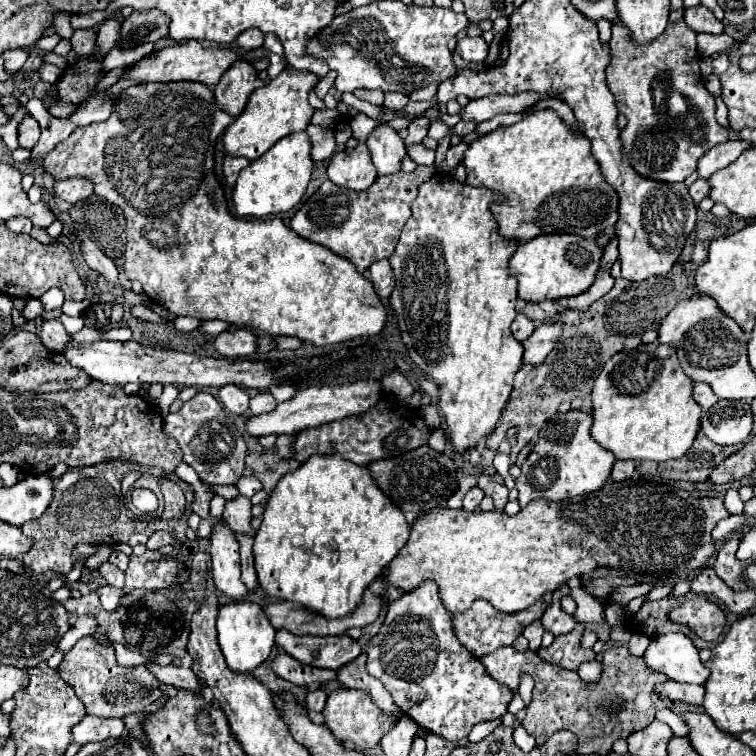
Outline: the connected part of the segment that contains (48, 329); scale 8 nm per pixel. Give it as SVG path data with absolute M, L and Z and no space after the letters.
M45 321L41 325L41 343L49 349L49 351L57 351L57 353L65 353L65 347L73 341L71 335L65 331L65 327L61 325L61 321Z

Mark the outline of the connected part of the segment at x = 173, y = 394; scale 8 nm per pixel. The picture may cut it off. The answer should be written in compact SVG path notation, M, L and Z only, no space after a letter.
M163 385L163 395L157 399L157 405L159 405L163 417L167 417L169 405L177 399L177 393L179 393L179 389L175 385Z

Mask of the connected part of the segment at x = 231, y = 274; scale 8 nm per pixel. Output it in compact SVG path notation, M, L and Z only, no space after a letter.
M179 81L179 83L139 83L127 87L119 97L113 99L113 113L107 121L103 123L91 123L89 127L77 127L73 135L69 135L65 141L61 141L53 153L49 153L43 159L43 169L45 173L53 175L53 179L71 179L71 177L83 177L89 179L95 187L95 193L101 195L103 199L109 199L113 205L119 205L125 211L125 273L129 279L137 279L143 285L143 291L153 299L153 303L167 307L173 315L187 315L195 317L199 321L205 319L221 319L227 323L235 323L241 327L249 327L259 333L269 333L269 335L291 335L299 337L301 341L309 341L313 345L335 345L343 343L349 339L359 339L359 337L373 337L379 335L385 327L387 321L387 307L379 299L373 281L363 277L349 261L341 259L333 251L325 249L323 245L311 243L303 237L299 237L295 231L287 229L281 219L261 219L261 223L251 221L251 219L239 219L231 211L227 211L223 187L215 179L213 171L213 151L219 135L225 131L225 127L233 123L233 117L221 111L215 105L213 93L207 85L203 83L193 83L193 81Z

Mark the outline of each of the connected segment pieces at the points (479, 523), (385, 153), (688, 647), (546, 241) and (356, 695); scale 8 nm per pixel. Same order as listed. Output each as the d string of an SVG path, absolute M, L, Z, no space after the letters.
M609 479L599 491L567 501L569 505L555 505L545 499L533 501L513 517L497 511L463 509L427 513L411 527L407 545L397 553L389 569L385 569L385 577L399 591L411 591L425 579L435 581L441 601L451 615L465 613L475 599L489 601L497 611L517 613L541 601L547 591L553 593L571 577L589 577L601 567L633 571L653 585L675 577L691 581L695 573L709 565L715 553L715 541L711 539L713 527L729 517L721 499L693 497L689 491L645 479L627 479L621 483Z
M377 125L367 139L367 147L379 177L401 171L401 159L407 155L407 149L403 139L389 125Z
M683 633L653 637L645 651L645 661L653 671L661 671L673 681L703 685L709 677L709 669L699 659L699 649Z
M539 235L517 247L509 261L511 275L519 281L519 297L539 303L543 299L557 299L579 295L587 291L595 279L603 249L593 239L577 235Z
M335 689L329 693L327 699L327 707L323 711L325 717L325 725L333 731L333 735L341 741L353 741L359 749L373 749L375 745L379 745L381 737L395 727L397 717L383 713L381 709L375 707L375 703L369 699L369 695L365 695L359 689Z

